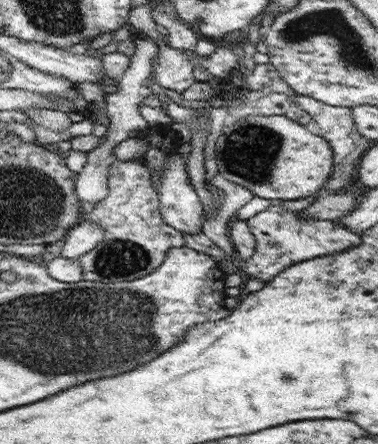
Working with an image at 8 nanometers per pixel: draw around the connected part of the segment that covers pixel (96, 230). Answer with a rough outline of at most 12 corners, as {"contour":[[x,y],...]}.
{"contour":[[80,219],[66,233],[61,256],[79,259],[104,238],[104,227]]}

